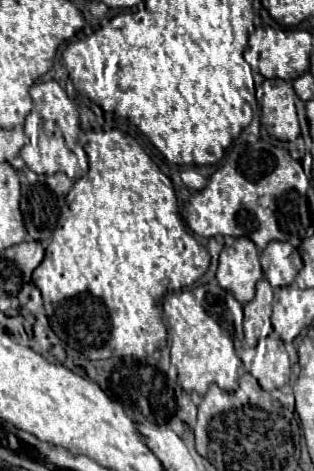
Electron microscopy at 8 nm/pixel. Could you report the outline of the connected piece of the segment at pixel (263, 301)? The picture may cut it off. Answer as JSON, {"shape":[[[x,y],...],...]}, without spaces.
{"shape":[[[261,279],[257,283],[255,299],[243,305],[243,329],[245,329],[245,343],[249,347],[255,347],[257,341],[265,335],[269,335],[271,329],[271,303],[273,303],[273,289],[267,279]]]}

